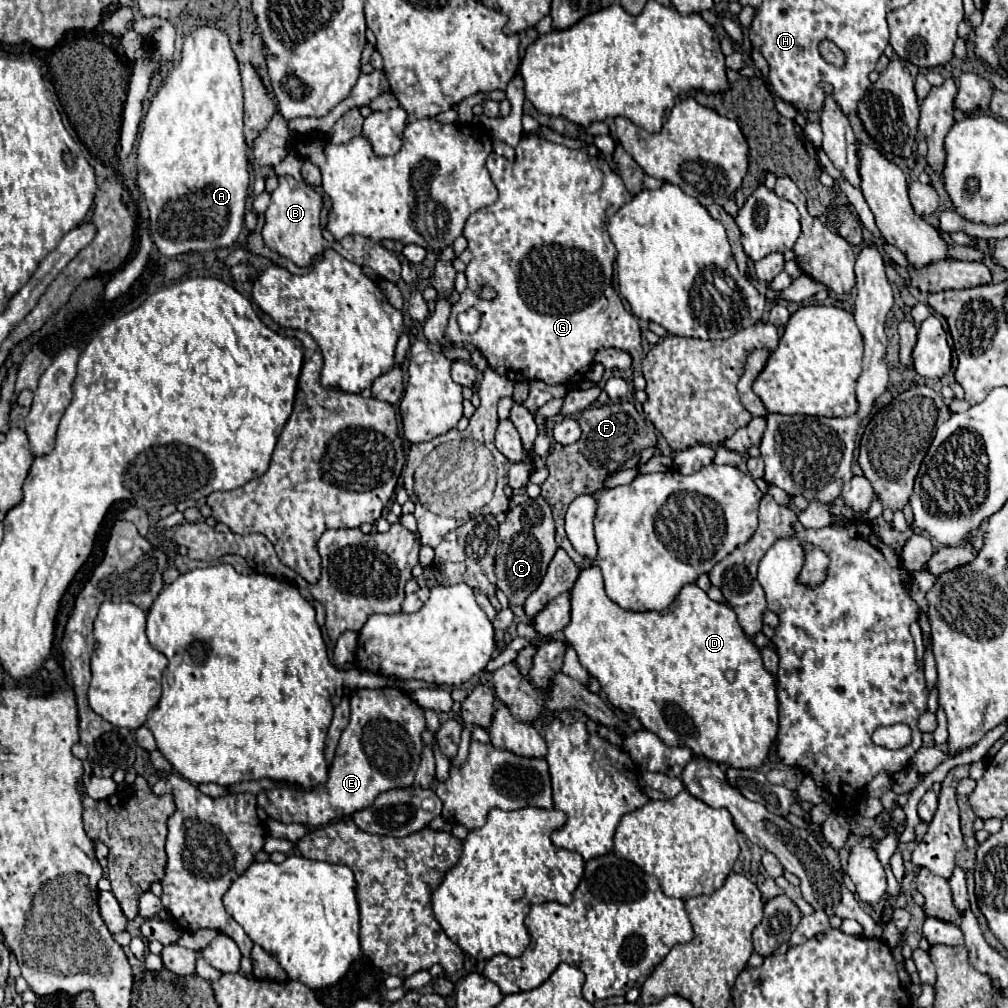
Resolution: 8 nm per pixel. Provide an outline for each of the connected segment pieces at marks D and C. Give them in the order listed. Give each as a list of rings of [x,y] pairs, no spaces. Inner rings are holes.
[[[598,567],[580,571],[570,589],[572,619],[564,627],[566,641],[576,649],[580,663],[594,675],[608,701],[628,715],[640,719],[644,729],[656,733],[668,747],[688,747],[694,755],[736,769],[760,769],[778,735],[776,677],[764,667],[760,649],[742,631],[736,613],[712,601],[698,585],[684,585],[664,611],[632,613],[612,603],[604,591]],[[734,669],[736,679],[728,683],[724,671]]]
[[[538,497],[508,509],[506,519],[500,523],[500,545],[496,551],[496,577],[498,589],[508,595],[510,605],[522,605],[526,597],[536,591],[546,575],[546,569],[556,553],[554,519],[550,505]]]

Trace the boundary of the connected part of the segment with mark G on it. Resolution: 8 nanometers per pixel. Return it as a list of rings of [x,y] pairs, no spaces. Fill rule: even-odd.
[[[522,137],[514,151],[512,161],[496,153],[488,155],[488,173],[498,189],[498,201],[480,209],[466,221],[464,237],[468,239],[474,261],[470,261],[464,271],[468,287],[452,305],[444,337],[452,345],[460,341],[474,343],[488,365],[510,381],[540,379],[550,385],[574,385],[590,369],[592,357],[602,347],[616,347],[638,359],[642,353],[640,327],[612,289],[616,247],[606,231],[608,219],[628,203],[632,195],[624,187],[620,175],[614,173],[602,157],[590,157],[580,149],[570,149],[542,137]],[[482,285],[494,287],[498,297],[494,301],[480,301],[476,291]],[[470,307],[480,311],[482,323],[474,335],[464,335],[458,329],[456,315]]]

